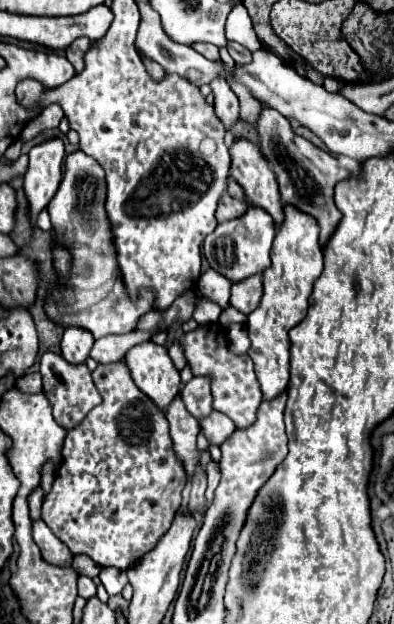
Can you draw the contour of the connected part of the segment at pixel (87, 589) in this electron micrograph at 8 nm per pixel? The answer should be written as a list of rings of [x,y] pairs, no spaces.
[[[80,577],[80,579],[78,579],[78,595],[80,595],[82,599],[86,599],[86,601],[92,599],[92,597],[96,595],[96,583],[94,583],[90,577],[88,577],[88,579],[86,579],[86,577]]]

